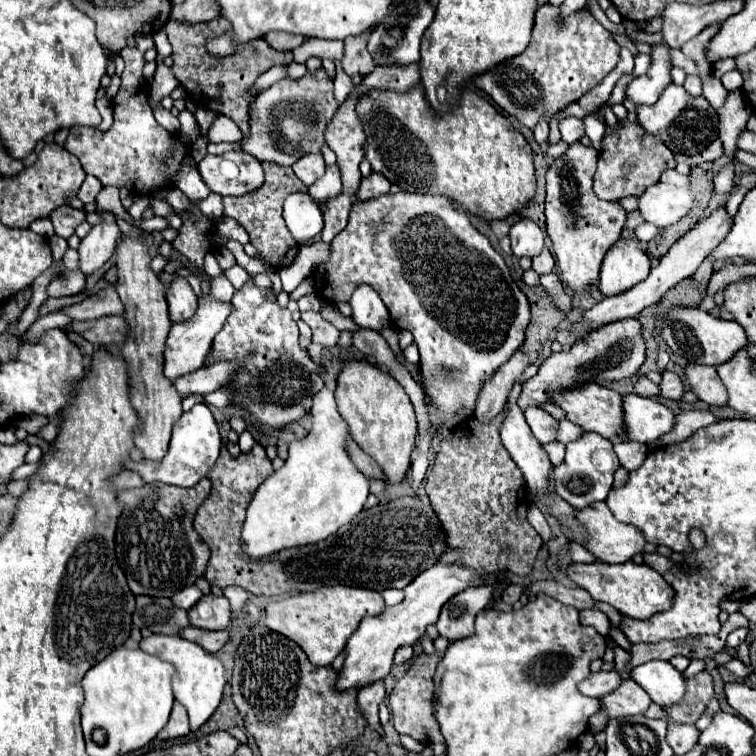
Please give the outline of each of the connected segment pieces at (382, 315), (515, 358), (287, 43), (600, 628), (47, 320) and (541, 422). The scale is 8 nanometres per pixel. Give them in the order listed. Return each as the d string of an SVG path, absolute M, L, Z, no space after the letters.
M360 285L354 291L350 299L350 307L352 307L352 319L360 327L380 331L390 323L386 305L370 285Z
M516 351L508 363L504 363L492 377L488 377L486 385L482 385L482 393L478 395L478 407L474 409L474 417L482 423L494 419L508 397L510 387L514 385L516 377L526 369L528 357L522 351Z
M270 31L266 37L262 37L268 45L272 45L278 51L292 51L304 43L304 37L292 35L292 33L282 33L282 31Z
M584 609L584 611L580 611L580 623L594 627L600 635L608 635L608 631L610 631L608 617L602 611L598 611L598 609Z
M48 313L48 315L40 317L36 323L32 323L32 327L20 339L34 343L38 337L42 337L44 331L48 331L52 327L64 329L64 325L68 325L68 323L72 323L72 319L70 317L64 317L64 313Z
M530 407L524 411L526 421L534 433L534 437L544 445L554 441L556 437L556 429L558 429L558 421L554 417L550 417L546 411L542 411L540 407Z

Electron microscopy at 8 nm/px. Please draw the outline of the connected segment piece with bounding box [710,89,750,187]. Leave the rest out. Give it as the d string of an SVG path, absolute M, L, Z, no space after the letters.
M740 89L730 91L726 97L726 103L720 107L718 115L720 115L720 139L724 143L724 155L714 161L713 177L710 180L712 187L714 187L713 179L718 173L718 169L734 159L738 133L742 133L746 129L746 121L750 117L750 107L748 107L744 93Z

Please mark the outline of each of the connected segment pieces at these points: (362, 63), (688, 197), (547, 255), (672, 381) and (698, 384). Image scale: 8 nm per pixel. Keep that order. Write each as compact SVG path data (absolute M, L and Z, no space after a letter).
M368 29L366 33L358 35L358 37L346 37L344 39L344 57L340 61L342 69L346 71L346 75L354 77L354 75L366 75L374 69L374 61L370 57L370 53L366 51L366 43L370 37L372 29Z
M656 183L650 185L638 197L638 211L646 223L656 227L666 227L680 221L692 207L694 195L690 187L674 187Z
M544 247L542 249L542 253L540 255L536 255L534 259L532 259L532 269L536 271L536 273L550 273L550 271L554 271L554 257L552 257L552 253Z
M662 371L662 381L660 381L660 395L666 397L666 399L680 399L682 393L684 393L684 387L682 387L682 381L676 373L670 373L670 371Z
M686 365L684 369L690 389L698 395L700 401L708 405L726 405L726 389L714 367L706 365Z

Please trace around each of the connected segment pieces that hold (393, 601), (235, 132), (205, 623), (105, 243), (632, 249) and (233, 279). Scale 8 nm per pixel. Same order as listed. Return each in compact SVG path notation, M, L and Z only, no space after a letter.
M395 588L385 589L381 594L386 606L396 605L404 599L403 590Z
M217 115L212 123L208 134L217 134L217 143L235 143L243 138L238 126L225 115Z
M206 595L192 609L188 609L188 617L190 617L190 625L198 629L208 629L208 631L228 629L232 621L230 603L224 595L222 597Z
M104 213L104 221L94 225L92 231L80 241L78 245L78 269L84 275L92 275L96 269L100 269L112 255L116 237L120 235L120 229L112 215Z
M630 235L630 239L614 243L606 253L598 289L604 297L612 297L634 287L638 281L644 281L648 273L650 257L642 249L636 235Z
M238 264L225 271L225 276L236 290L240 289L250 278L249 274Z

